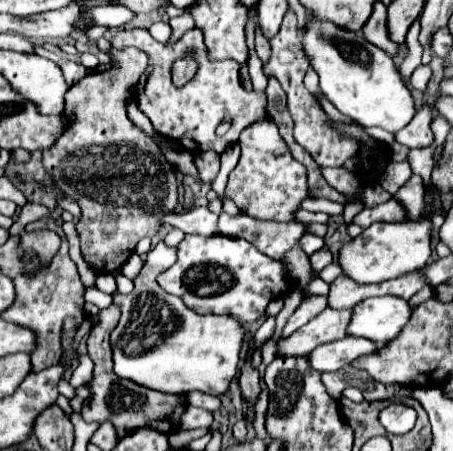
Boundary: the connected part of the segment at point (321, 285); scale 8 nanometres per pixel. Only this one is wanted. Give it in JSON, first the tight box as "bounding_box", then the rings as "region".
{"bounding_box":[305,277,330,295],"region":[[[316,277],[310,282],[308,287],[305,289],[306,295],[325,295],[329,293],[330,284],[323,281],[321,278]]]}

